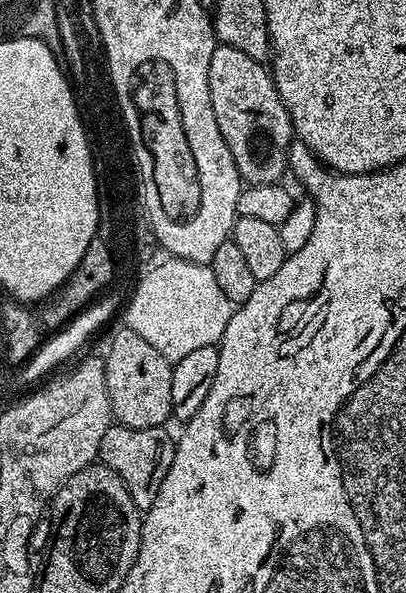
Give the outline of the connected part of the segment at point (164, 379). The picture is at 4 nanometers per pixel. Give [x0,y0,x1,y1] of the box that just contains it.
[102,332,173,428]

